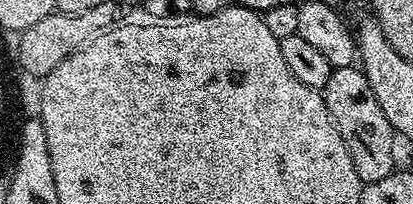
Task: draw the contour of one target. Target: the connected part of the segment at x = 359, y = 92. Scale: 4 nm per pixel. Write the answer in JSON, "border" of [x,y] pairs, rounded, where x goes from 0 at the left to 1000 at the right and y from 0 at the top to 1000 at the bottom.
{"border":[[[874,328],[806,338],[789,426],[777,436],[777,461],[843,755],[852,755],[862,853],[879,907],[920,892],[920,873],[939,873],[939,853],[959,824],[959,652],[939,578],[930,578],[930,539],[920,539],[920,500],[910,500],[910,461],[901,461],[901,422],[891,422],[891,382],[877,358]]]}

